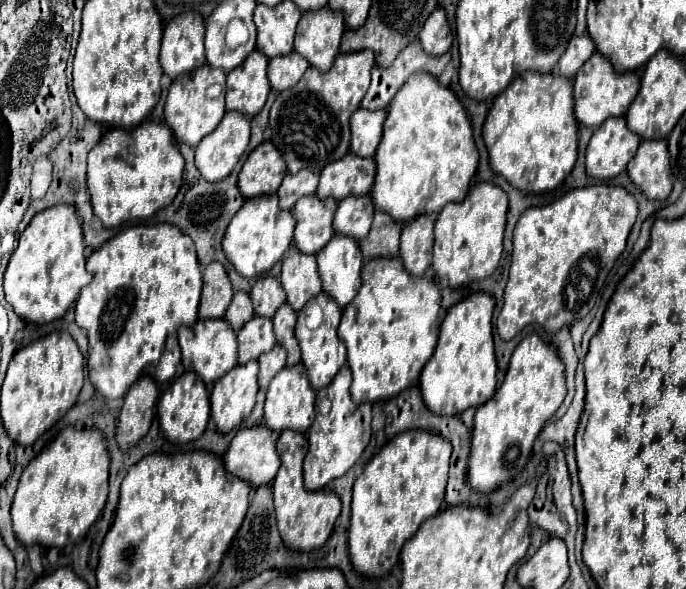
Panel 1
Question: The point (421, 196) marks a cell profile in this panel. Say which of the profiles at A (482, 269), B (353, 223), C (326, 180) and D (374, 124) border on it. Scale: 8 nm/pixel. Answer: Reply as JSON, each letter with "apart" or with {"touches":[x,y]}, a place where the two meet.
{"A":{"touches":[455,201]},"B":{"touches":[372,199]},"C":{"touches":[374,175]},"D":{"touches":[382,132]}}

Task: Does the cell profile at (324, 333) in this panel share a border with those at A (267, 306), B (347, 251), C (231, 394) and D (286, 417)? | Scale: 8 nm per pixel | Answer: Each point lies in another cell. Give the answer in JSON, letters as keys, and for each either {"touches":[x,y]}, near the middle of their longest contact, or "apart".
{"A":"apart","B":{"touches":[332,298]},"C":"apart","D":{"touches":[308,377]}}

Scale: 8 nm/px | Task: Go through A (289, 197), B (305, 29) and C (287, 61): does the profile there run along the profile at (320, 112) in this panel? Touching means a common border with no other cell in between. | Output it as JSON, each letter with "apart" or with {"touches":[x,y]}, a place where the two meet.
{"A":{"touches":[302,169]},"B":{"touches":[328,69]},"C":{"touches":[296,83]}}

